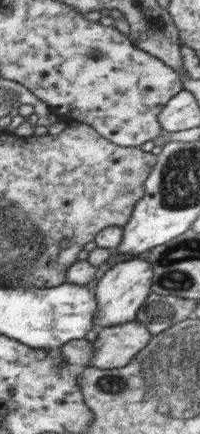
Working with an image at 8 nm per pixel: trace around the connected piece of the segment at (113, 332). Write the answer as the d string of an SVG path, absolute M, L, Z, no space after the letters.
M137 320L122 325L104 327L91 344L94 355L88 367L110 370L128 364L152 340L153 335Z

